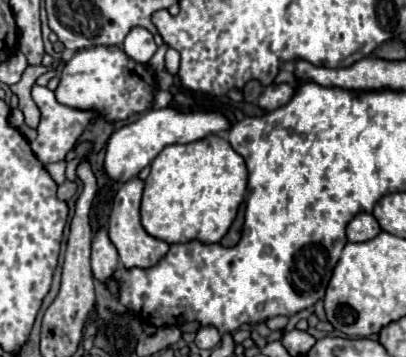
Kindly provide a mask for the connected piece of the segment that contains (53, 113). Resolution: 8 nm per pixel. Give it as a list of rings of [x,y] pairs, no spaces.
[[[33,86],[31,90],[33,94],[33,100],[35,104],[39,106],[41,110],[41,124],[37,126],[37,138],[31,142],[31,148],[35,152],[35,156],[49,164],[49,162],[59,162],[59,160],[65,160],[67,152],[75,146],[77,138],[81,136],[81,132],[85,130],[85,126],[89,124],[89,120],[93,118],[93,112],[83,112],[83,110],[73,110],[73,108],[67,108],[63,104],[59,104],[55,100],[55,94],[49,90],[49,88],[43,88],[43,86]]]

